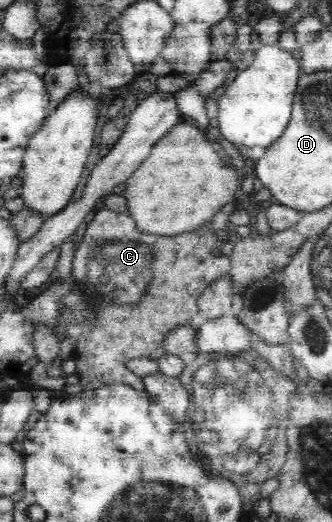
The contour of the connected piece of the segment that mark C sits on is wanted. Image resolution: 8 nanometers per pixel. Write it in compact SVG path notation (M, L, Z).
M106 207L98 210L92 221L80 231L82 238L77 242L73 256L71 277L94 298L94 317L86 318L77 326L77 350L72 359L76 362L76 378L84 391L95 390L104 385L123 383L138 391L145 391L143 378L127 368L127 363L136 357L146 357L161 346L166 336L179 326L199 323L197 301L218 277L228 275L231 261L228 256L214 256L213 249L223 243L209 229L209 221L176 236L160 236L142 233L136 222L126 212L117 212Z

